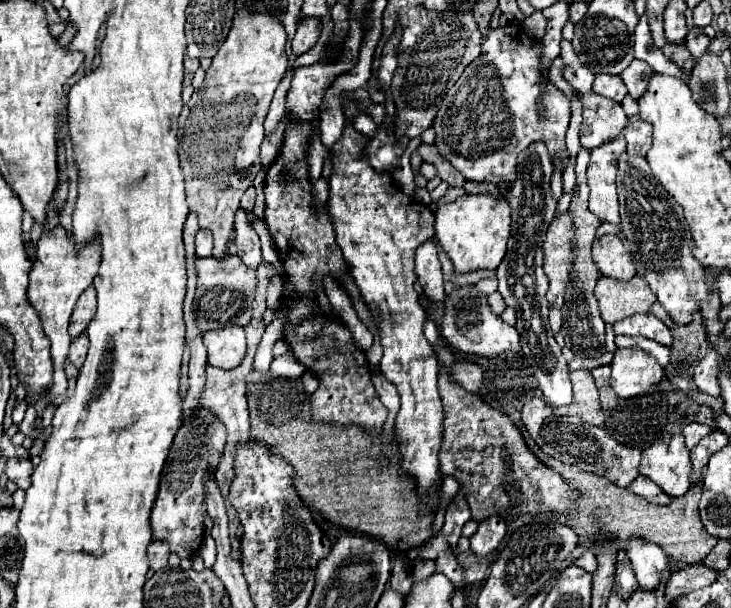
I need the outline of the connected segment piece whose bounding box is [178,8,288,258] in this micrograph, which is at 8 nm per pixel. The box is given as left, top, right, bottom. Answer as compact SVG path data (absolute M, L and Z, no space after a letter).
M238 10L218 54L212 58L206 78L198 90L194 90L190 102L184 104L178 118L178 156L180 166L186 174L186 202L192 212L196 212L200 228L208 228L214 234L214 256L226 256L228 244L234 236L234 216L240 208L240 198L248 186L252 186L254 176L260 170L260 144L264 140L264 116L272 102L272 96L288 70L286 56L286 32L284 26L272 16L256 14L250 10Z

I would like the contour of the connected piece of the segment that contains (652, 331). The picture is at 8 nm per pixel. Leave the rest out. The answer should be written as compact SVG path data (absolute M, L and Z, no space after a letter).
M634 314L626 320L614 322L614 334L626 334L626 336L644 336L648 340L654 340L658 344L670 346L672 342L672 330L658 320L654 314Z

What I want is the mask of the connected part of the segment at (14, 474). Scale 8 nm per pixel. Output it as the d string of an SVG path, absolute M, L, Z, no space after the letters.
M8 458L6 462L6 468L4 468L4 474L8 476L10 482L14 482L18 488L26 490L30 486L30 474L32 474L34 466L30 460L24 460L24 458Z

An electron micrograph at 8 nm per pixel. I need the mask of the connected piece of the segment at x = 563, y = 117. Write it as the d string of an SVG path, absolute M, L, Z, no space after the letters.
M506 24L498 28L490 28L488 36L482 42L482 54L466 66L460 80L446 94L432 128L436 130L434 146L438 154L442 154L456 170L464 174L466 180L472 182L514 182L516 176L516 156L524 150L524 146L532 142L544 142L552 164L560 170L566 170L570 162L570 154L566 150L566 130L570 122L570 100L564 92L560 92L548 76L540 70L542 62L542 44L540 40L530 38L520 24Z

